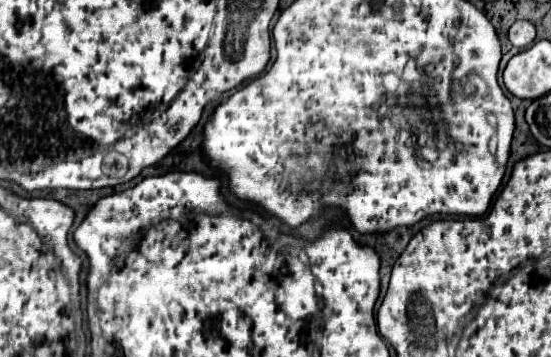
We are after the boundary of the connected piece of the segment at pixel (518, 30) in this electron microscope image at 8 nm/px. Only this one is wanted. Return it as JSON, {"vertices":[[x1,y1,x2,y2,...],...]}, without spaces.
{"vertices":[[515,21,509,29,509,41,517,49,525,49,535,41,535,27,529,21]]}

